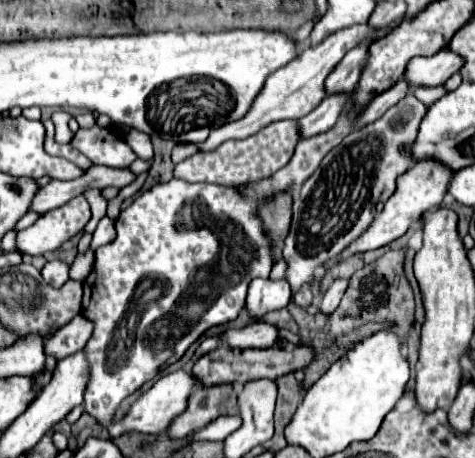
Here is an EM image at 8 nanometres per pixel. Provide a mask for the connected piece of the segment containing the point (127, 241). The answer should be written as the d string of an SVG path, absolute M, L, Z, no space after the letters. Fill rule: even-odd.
M400 79L394 87L376 95L358 119L352 121L348 113L342 111L336 127L312 139L298 141L290 163L266 179L240 185L240 189L172 179L168 183L154 185L120 213L116 219L116 239L96 251L94 269L84 281L82 313L96 323L94 335L84 347L84 351L88 351L88 361L92 363L92 379L88 381L88 391L84 393L84 407L90 415L94 415L102 425L112 423L112 415L124 397L132 395L142 387L142 383L158 375L158 369L176 363L206 329L224 325L238 317L246 303L250 281L254 277L268 277L274 265L274 241L262 223L260 207L278 193L300 189L302 183L318 169L324 155L334 149L354 127L364 127L376 121L400 99L404 99L408 91L410 83Z

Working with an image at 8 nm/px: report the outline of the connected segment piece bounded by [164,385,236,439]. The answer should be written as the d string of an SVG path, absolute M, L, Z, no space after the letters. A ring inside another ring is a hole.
M232 385L198 387L190 393L188 407L164 431L170 439L184 439L220 415L234 415L236 391Z

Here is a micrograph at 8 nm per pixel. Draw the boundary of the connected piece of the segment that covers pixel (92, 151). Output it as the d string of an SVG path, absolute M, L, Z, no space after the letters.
M94 125L90 129L78 129L72 139L72 147L84 153L94 165L130 167L130 163L138 159L120 129L116 129L114 125Z

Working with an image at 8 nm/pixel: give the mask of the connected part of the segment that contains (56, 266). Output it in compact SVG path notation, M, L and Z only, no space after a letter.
M62 261L46 263L44 269L42 269L42 277L44 277L44 281L46 281L50 287L60 289L60 287L68 281L68 265L62 263Z

